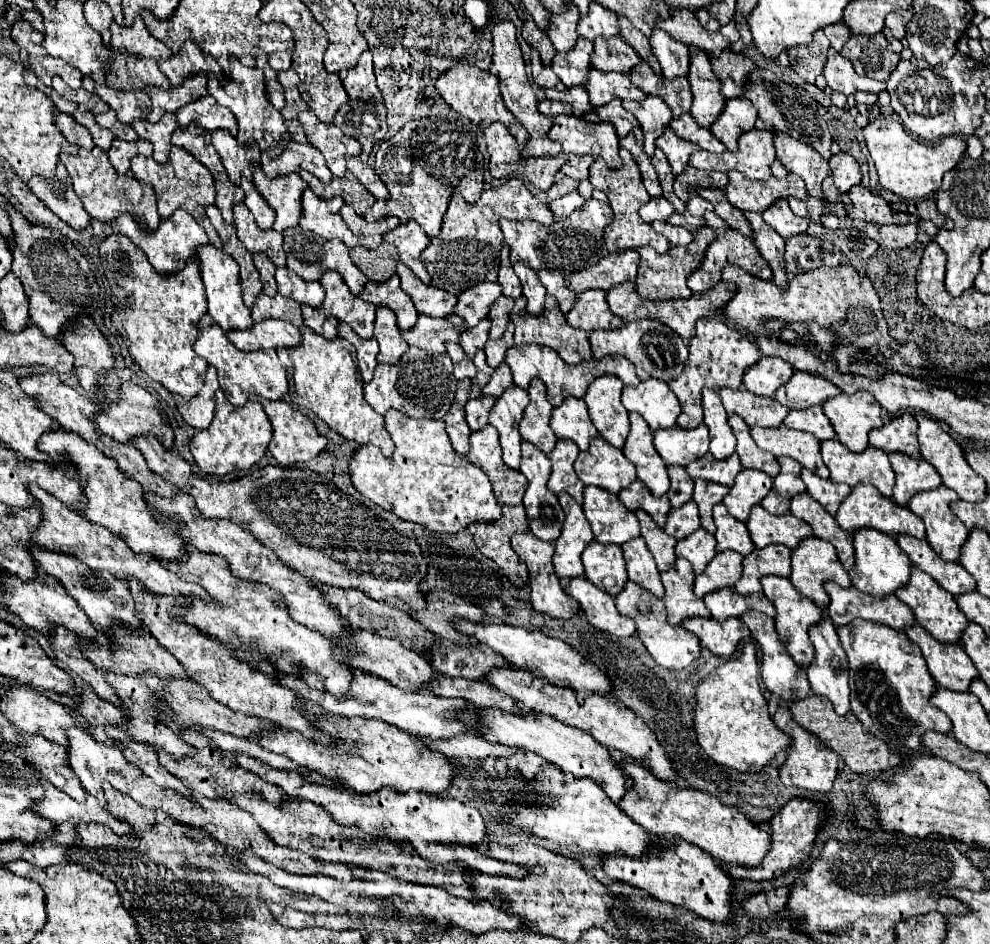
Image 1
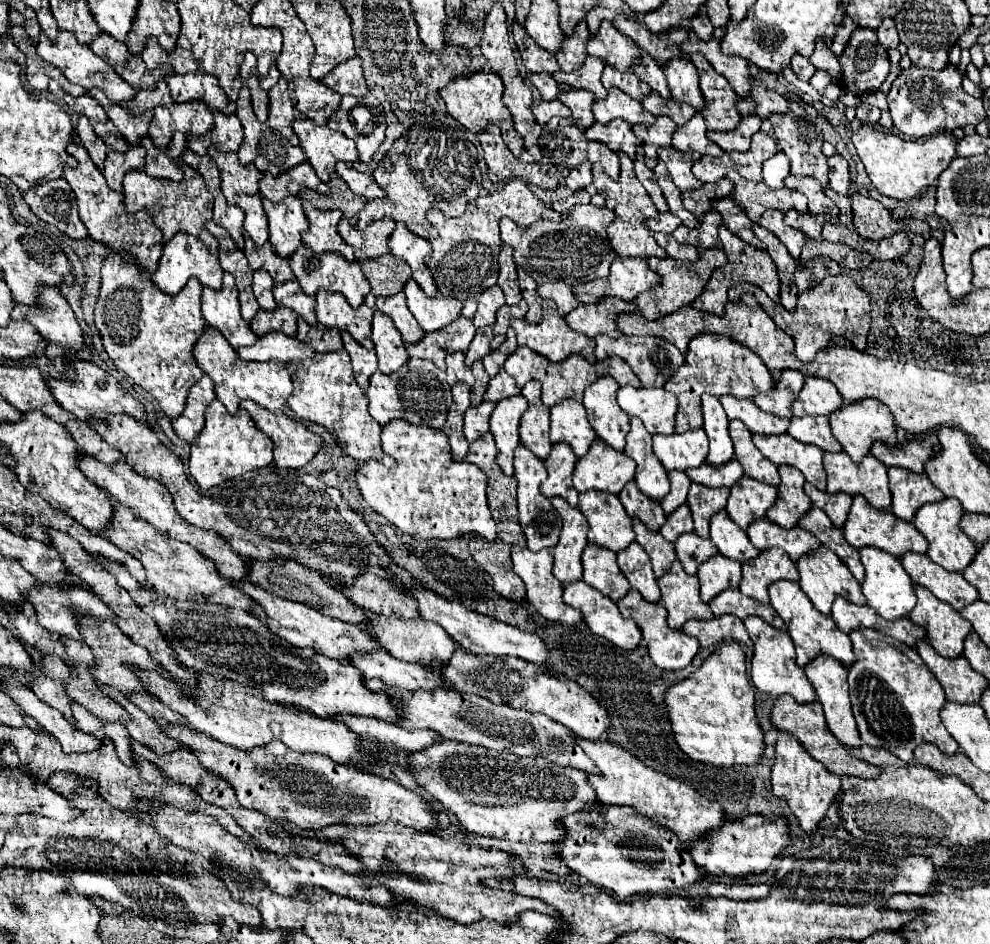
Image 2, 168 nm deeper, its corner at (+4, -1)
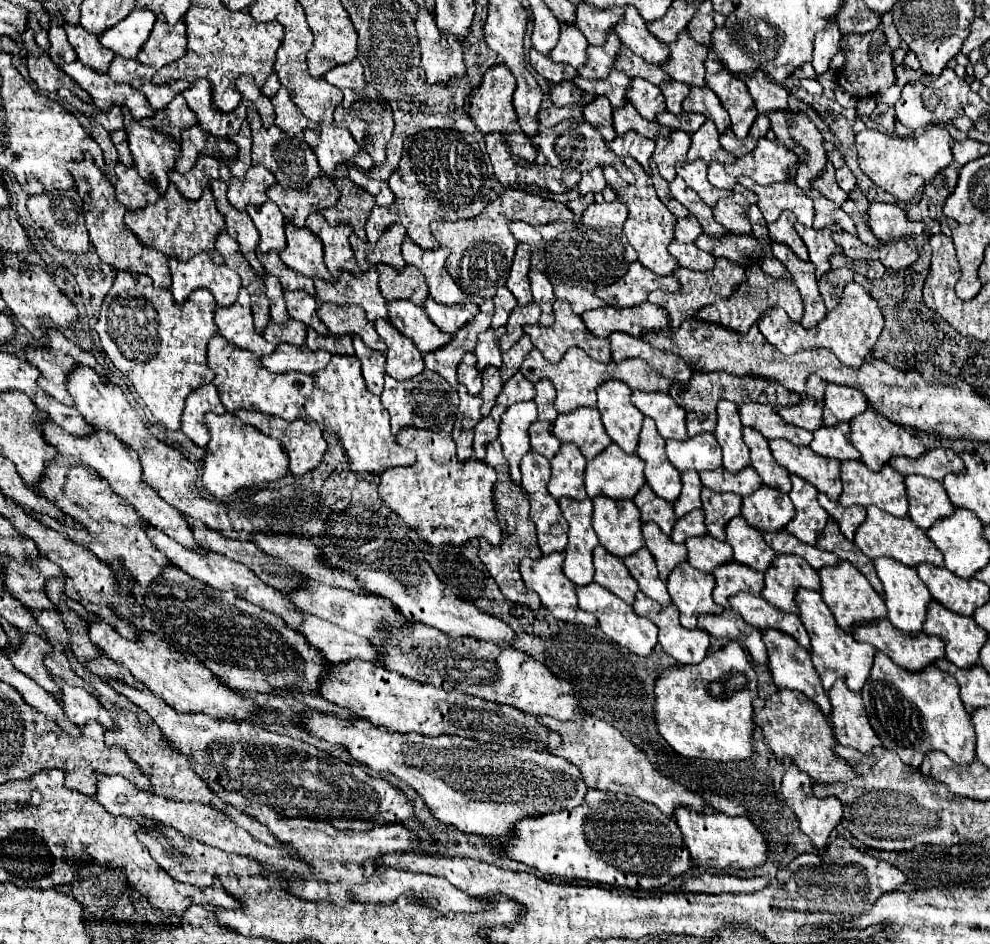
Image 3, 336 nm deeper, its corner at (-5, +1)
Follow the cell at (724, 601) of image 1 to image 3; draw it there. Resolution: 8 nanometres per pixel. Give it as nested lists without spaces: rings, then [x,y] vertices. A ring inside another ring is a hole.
[[[737,593],[729,599],[729,603],[731,603],[731,609],[739,613],[755,629],[783,631],[791,635],[795,641],[799,641],[799,645],[803,645],[807,651],[811,651],[809,635],[797,615],[775,609],[775,605],[767,603],[761,595],[751,595],[751,593]]]

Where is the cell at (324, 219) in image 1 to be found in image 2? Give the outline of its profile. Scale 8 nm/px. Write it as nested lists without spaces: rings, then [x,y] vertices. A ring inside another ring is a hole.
[[[302,201],[304,213],[308,217],[308,231],[302,233],[304,243],[314,249],[316,253],[322,251],[336,251],[344,255],[348,261],[354,261],[354,249],[338,235],[338,221],[342,217],[342,211],[318,211],[308,201]]]

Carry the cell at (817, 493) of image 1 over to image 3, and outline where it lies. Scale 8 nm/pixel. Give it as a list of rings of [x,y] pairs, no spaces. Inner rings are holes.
[[[823,493],[819,495],[819,505],[829,513],[829,517],[839,525],[841,533],[853,541],[855,537],[855,529],[865,521],[865,509],[863,507],[843,507],[839,503],[829,501]]]

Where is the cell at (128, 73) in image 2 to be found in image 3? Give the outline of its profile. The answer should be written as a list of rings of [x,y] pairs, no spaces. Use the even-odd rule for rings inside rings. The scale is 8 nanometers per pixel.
[[[135,79],[131,83],[131,87],[137,89],[137,91],[141,91],[147,97],[147,101],[151,103],[151,107],[155,111],[159,111],[159,109],[165,109],[169,105],[169,101],[173,101],[179,93],[183,93],[185,89],[189,89],[191,83],[187,83],[187,81],[173,81],[169,85],[153,85],[151,81],[139,81],[139,79]]]

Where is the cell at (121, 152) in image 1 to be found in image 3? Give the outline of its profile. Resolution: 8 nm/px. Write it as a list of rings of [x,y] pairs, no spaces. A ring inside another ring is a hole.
[[[117,163],[115,173],[119,179],[115,185],[115,193],[117,193],[117,199],[123,205],[127,205],[127,211],[141,209],[143,205],[155,203],[159,199],[157,189],[143,177],[139,177],[139,173],[133,165],[127,167],[123,163]]]

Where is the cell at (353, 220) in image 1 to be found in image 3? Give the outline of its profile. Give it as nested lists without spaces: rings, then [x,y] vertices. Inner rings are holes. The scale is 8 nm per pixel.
[[[399,223],[391,225],[381,235],[381,239],[377,243],[361,241],[357,235],[351,235],[349,241],[351,241],[351,247],[353,247],[355,261],[363,271],[367,271],[369,267],[379,265],[379,263],[391,265],[393,269],[405,267],[405,261],[401,257],[401,243],[405,241],[405,229]]]

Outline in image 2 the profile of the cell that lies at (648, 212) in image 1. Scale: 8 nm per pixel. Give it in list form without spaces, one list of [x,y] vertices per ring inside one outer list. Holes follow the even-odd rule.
[[[670,211],[660,213],[654,219],[646,219],[646,223],[644,223],[644,227],[648,231],[662,231],[662,233],[672,233],[678,225],[680,225],[680,219]]]

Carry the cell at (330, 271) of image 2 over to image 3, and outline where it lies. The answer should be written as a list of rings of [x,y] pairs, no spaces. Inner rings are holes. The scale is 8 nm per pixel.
[[[369,269],[367,273],[355,277],[351,273],[341,273],[337,283],[325,283],[315,279],[317,301],[331,305],[361,305],[367,313],[369,321],[387,319],[387,301],[383,299],[377,285],[377,269]]]

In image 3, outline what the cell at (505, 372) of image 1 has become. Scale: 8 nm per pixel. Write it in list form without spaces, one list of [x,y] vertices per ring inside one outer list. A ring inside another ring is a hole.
[[[515,373],[515,375],[503,385],[503,391],[501,391],[501,395],[497,397],[497,403],[509,407],[509,405],[513,405],[513,403],[533,401],[533,399],[535,399],[533,383],[527,381],[521,373]]]

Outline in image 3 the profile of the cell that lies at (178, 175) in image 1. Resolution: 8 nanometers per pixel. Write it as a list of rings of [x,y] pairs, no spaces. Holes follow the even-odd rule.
[[[173,183],[169,185],[167,193],[159,197],[157,203],[137,209],[133,213],[125,213],[125,225],[131,229],[131,233],[135,233],[135,237],[145,247],[157,249],[165,257],[179,259],[179,261],[187,261],[201,251],[207,251],[213,255],[217,235],[225,231],[223,215],[217,211],[215,199],[209,187],[203,191],[199,201],[185,201]]]

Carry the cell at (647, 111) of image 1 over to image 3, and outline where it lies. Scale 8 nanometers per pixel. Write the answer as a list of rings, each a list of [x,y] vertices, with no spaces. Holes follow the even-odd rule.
[[[671,131],[671,139],[657,139],[657,147],[653,151],[653,161],[665,181],[675,179],[675,165],[679,161],[687,161],[687,149],[691,145],[691,135],[683,131]]]

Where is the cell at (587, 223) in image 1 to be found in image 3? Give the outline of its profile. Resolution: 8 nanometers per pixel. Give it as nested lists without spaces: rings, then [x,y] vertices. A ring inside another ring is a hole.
[[[605,201],[589,205],[581,217],[581,223],[563,221],[533,227],[515,221],[511,223],[511,233],[517,241],[531,245],[531,265],[545,273],[553,285],[579,285],[583,289],[597,291],[615,283],[623,273],[627,273],[629,265],[637,259],[635,249],[627,243],[627,237],[621,229],[625,219],[627,207],[621,201]]]

